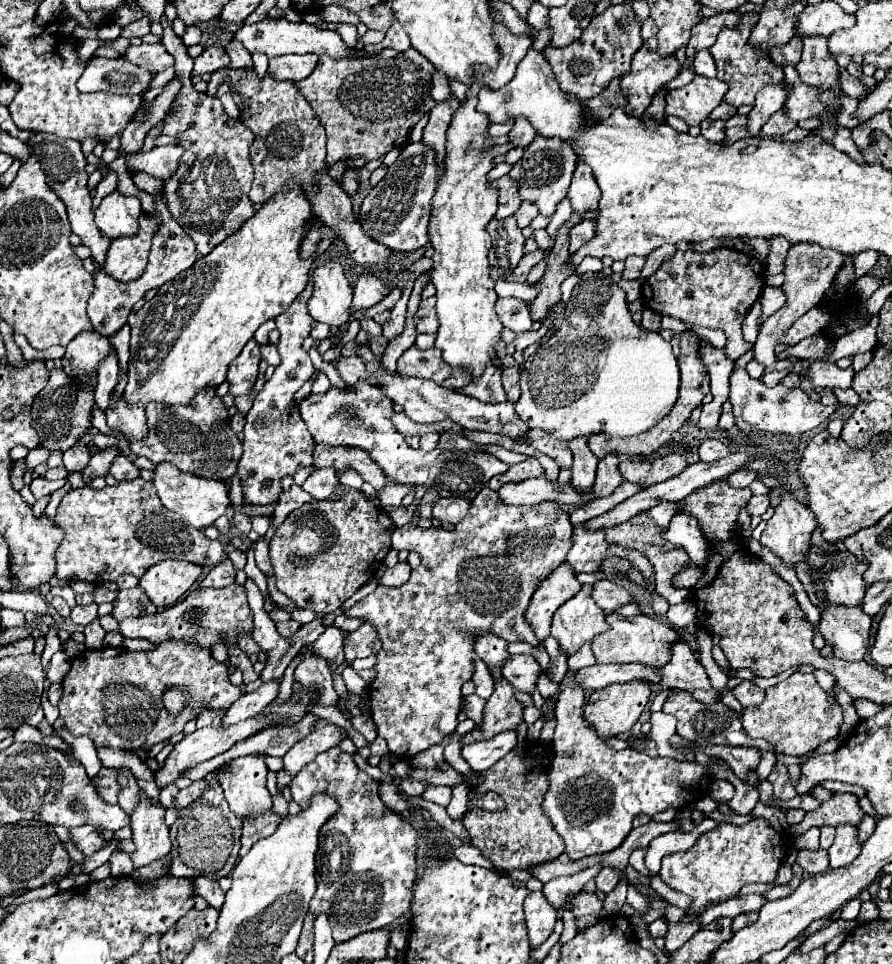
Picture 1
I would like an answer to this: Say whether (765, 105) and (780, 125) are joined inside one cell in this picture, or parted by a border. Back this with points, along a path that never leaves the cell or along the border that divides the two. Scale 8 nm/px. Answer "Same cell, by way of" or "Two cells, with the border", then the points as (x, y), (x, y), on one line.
Two cells, with the border (758, 138), (759, 133), (762, 131), (764, 124), (768, 121), (768, 118), (770, 116), (773, 116), (776, 112), (781, 111)

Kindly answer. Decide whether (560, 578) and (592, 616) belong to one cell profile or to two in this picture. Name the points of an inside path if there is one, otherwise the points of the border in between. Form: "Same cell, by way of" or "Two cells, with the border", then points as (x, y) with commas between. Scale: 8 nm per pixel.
Two cells, with the border (551, 635), (551, 621), (556, 610), (570, 600), (572, 596), (575, 596), (582, 589), (583, 585)

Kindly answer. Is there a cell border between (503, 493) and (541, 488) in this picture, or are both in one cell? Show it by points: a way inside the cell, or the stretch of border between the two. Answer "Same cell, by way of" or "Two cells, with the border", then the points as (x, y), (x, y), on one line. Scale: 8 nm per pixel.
Same cell, by way of (522, 492)

